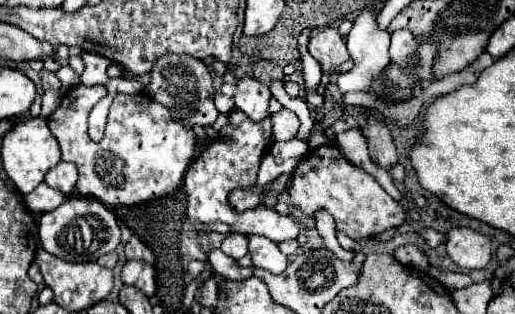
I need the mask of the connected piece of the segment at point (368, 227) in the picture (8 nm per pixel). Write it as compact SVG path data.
M337 143L311 149L301 159L301 163L291 175L287 195L291 203L309 217L315 217L319 209L327 211L335 219L337 231L349 235L355 241L379 235L389 227L399 227L405 221L405 209L381 189L373 175L349 163Z

